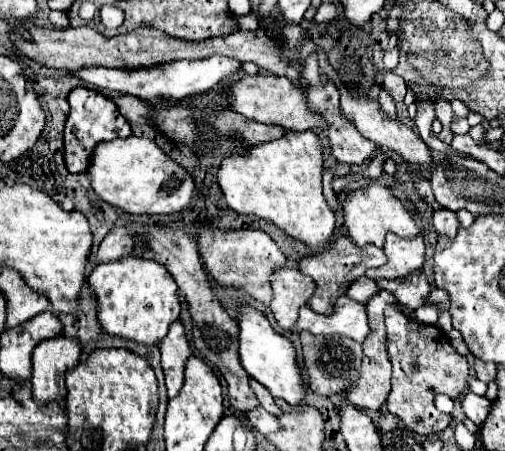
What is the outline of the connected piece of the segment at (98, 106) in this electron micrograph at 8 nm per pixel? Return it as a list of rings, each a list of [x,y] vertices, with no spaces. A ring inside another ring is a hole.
[[[74,88],[68,94],[68,104],[70,104],[70,112],[68,112],[66,128],[64,128],[64,162],[66,162],[68,172],[74,172],[74,174],[86,172],[88,158],[90,158],[90,154],[98,142],[114,140],[114,138],[126,138],[132,134],[130,124],[118,112],[116,104],[108,96],[104,96],[96,90]]]

